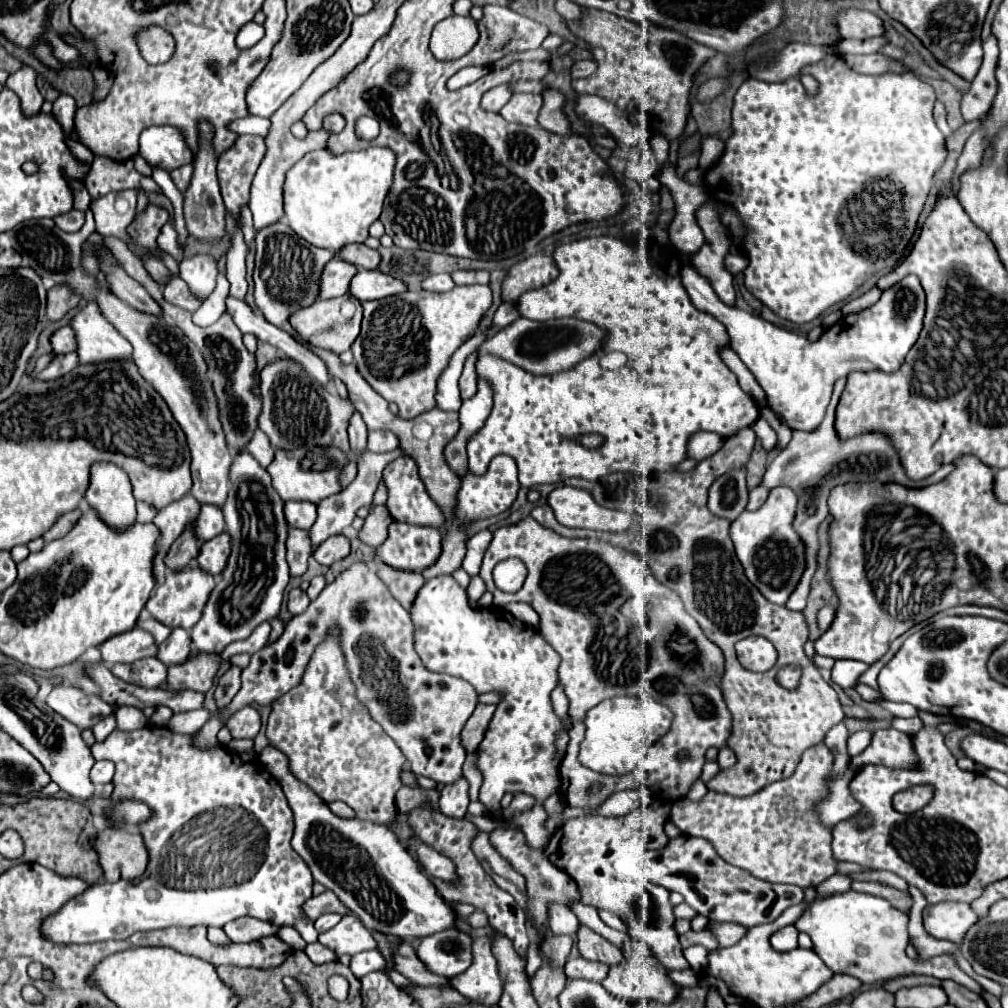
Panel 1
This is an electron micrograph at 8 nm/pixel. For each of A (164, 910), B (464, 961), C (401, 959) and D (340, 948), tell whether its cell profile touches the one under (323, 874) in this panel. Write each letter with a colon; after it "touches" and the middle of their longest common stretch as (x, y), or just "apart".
A: touches (293, 817)
B: touches (436, 933)
C: touches (407, 940)
D: touches (361, 922)

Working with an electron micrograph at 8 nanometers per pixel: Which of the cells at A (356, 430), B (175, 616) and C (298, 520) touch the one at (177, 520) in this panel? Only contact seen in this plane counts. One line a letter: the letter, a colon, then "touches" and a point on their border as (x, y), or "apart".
A: apart
B: touches (164, 578)
C: apart

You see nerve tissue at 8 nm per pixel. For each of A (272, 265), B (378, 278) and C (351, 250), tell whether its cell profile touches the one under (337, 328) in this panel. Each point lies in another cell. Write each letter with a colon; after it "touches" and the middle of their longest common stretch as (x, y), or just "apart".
A: touches (294, 311)
B: touches (354, 297)
C: apart

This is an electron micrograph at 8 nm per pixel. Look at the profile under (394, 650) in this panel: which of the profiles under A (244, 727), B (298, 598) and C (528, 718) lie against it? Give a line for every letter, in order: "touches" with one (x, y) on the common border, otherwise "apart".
A: touches (241, 709)
B: touches (304, 611)
C: touches (432, 669)

